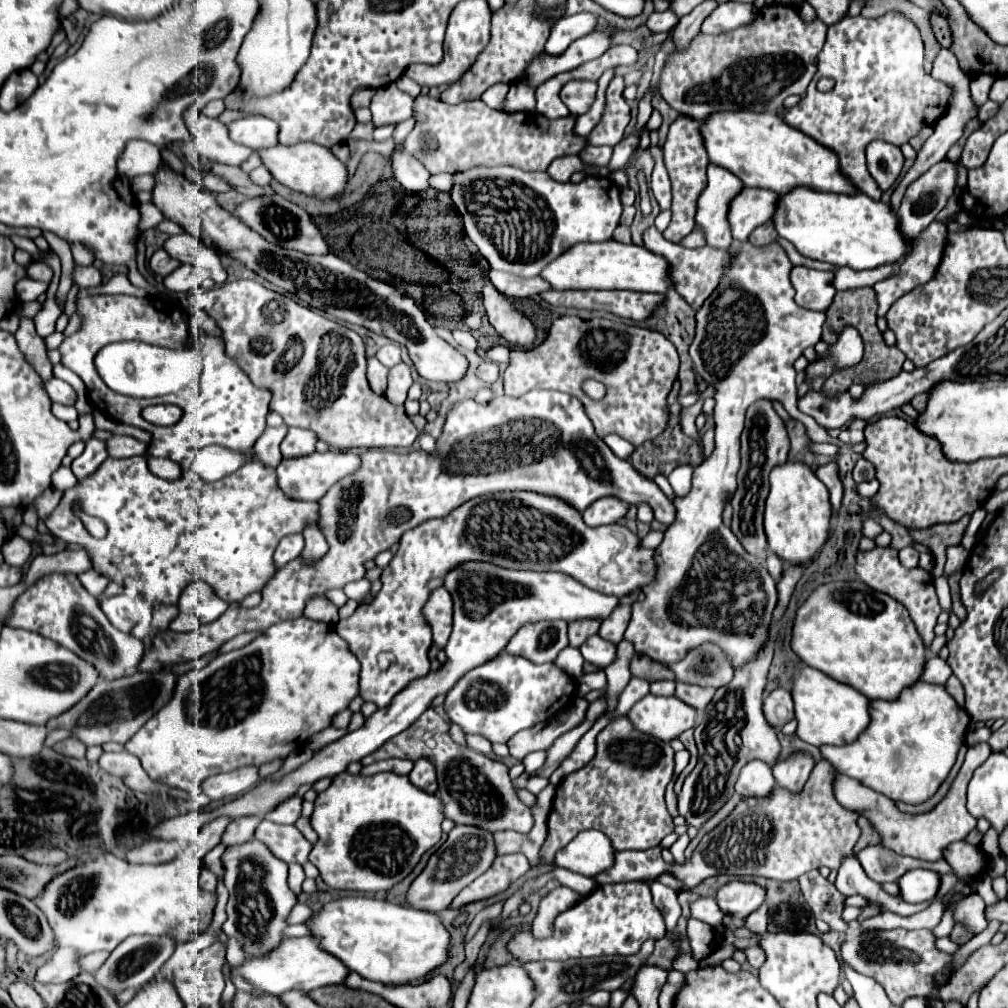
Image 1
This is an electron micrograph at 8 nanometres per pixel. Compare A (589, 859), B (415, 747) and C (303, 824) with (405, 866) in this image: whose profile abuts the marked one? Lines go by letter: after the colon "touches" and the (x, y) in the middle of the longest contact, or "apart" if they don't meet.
A: apart
B: touches (442, 804)
C: touches (313, 830)

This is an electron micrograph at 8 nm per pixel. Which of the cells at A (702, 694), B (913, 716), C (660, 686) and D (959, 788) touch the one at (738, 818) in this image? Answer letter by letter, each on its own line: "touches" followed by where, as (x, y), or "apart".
A: apart
B: touches (831, 764)
C: apart
D: touches (839, 801)

